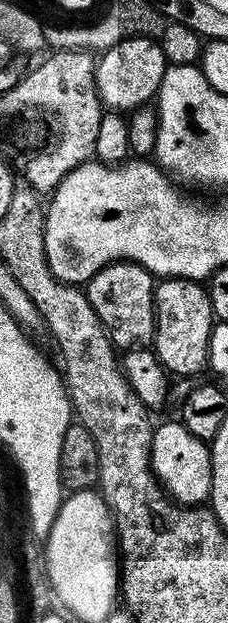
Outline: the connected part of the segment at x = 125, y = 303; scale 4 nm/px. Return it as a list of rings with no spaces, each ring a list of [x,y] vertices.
[[[111,262],[104,266],[86,284],[86,293],[98,320],[108,333],[108,339],[117,351],[143,350],[151,347],[156,317],[154,316],[154,275],[136,262]]]

